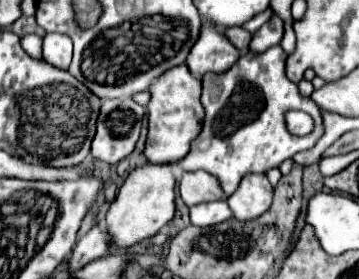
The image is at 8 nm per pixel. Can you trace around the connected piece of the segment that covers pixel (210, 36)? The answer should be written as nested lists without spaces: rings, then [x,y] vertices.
[[[204,23],[198,41],[190,49],[190,55],[186,59],[186,65],[190,67],[194,77],[202,77],[208,71],[222,73],[230,69],[236,59],[240,57],[240,51],[218,31],[214,25]]]

